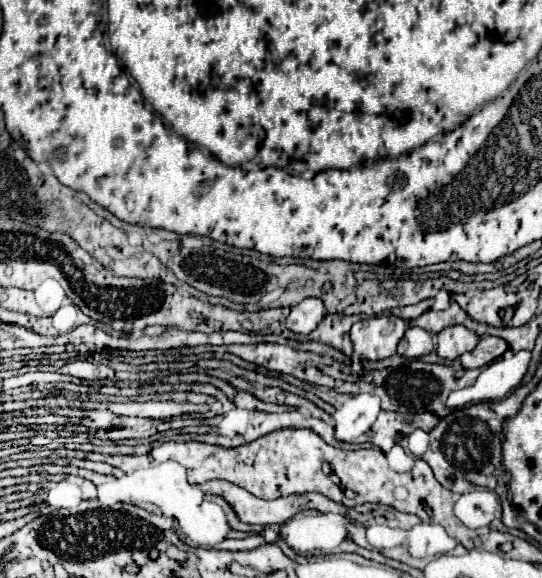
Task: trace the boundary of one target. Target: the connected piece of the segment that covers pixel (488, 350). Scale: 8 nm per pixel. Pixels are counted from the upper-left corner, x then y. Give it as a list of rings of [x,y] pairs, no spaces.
[[[482,336],[474,352],[466,352],[460,356],[464,368],[482,368],[496,358],[500,358],[508,350],[508,344],[496,336]]]

